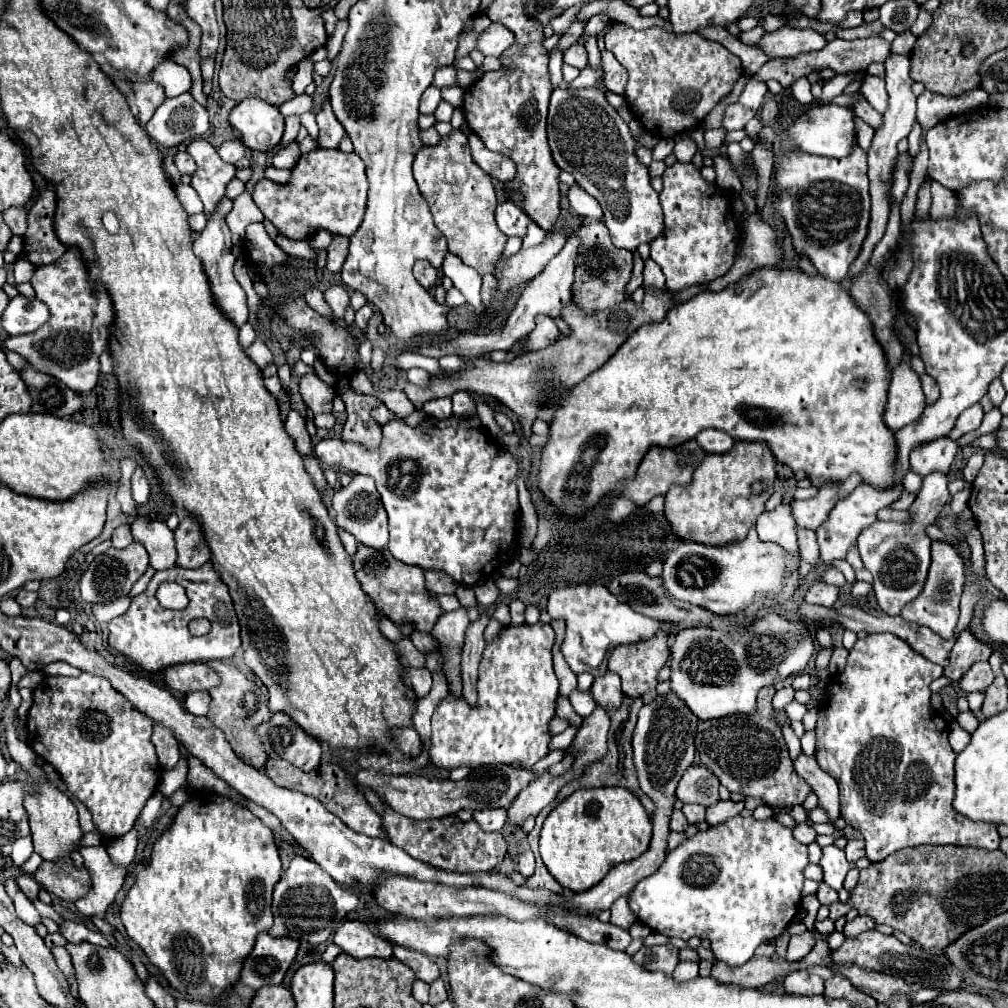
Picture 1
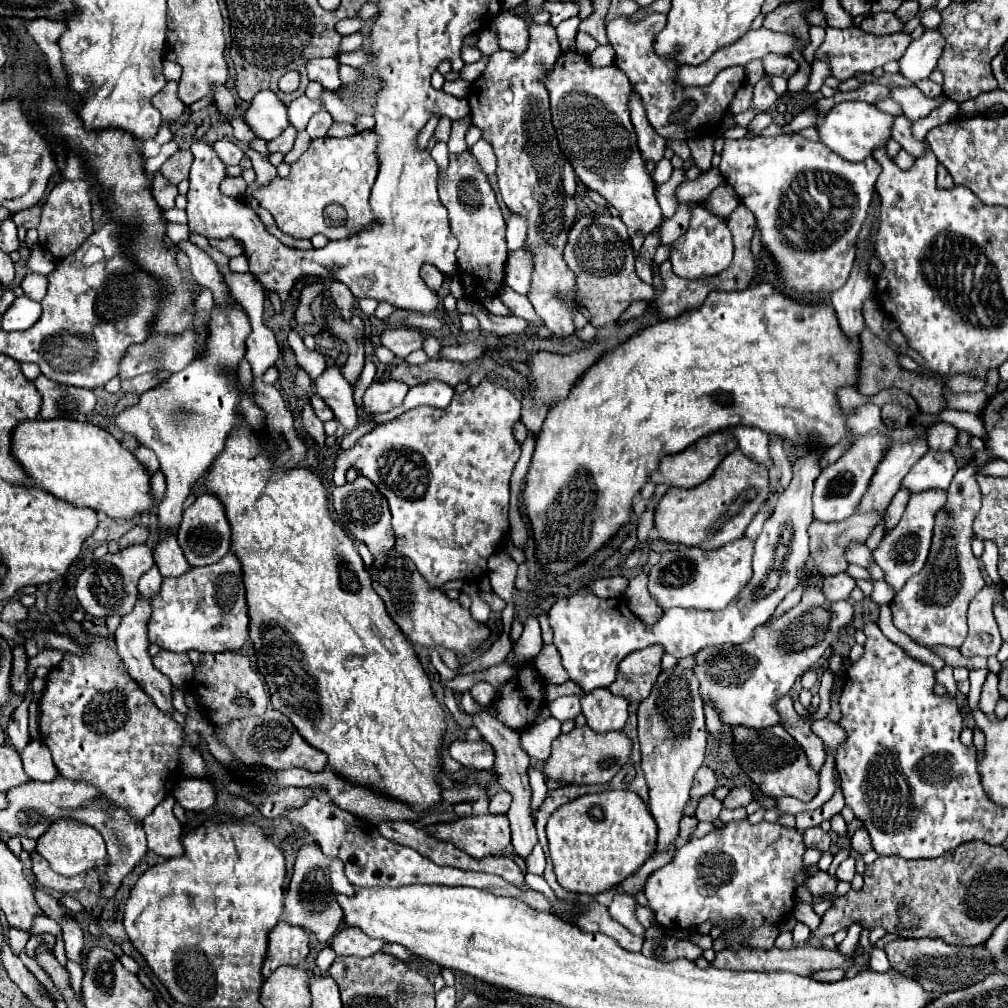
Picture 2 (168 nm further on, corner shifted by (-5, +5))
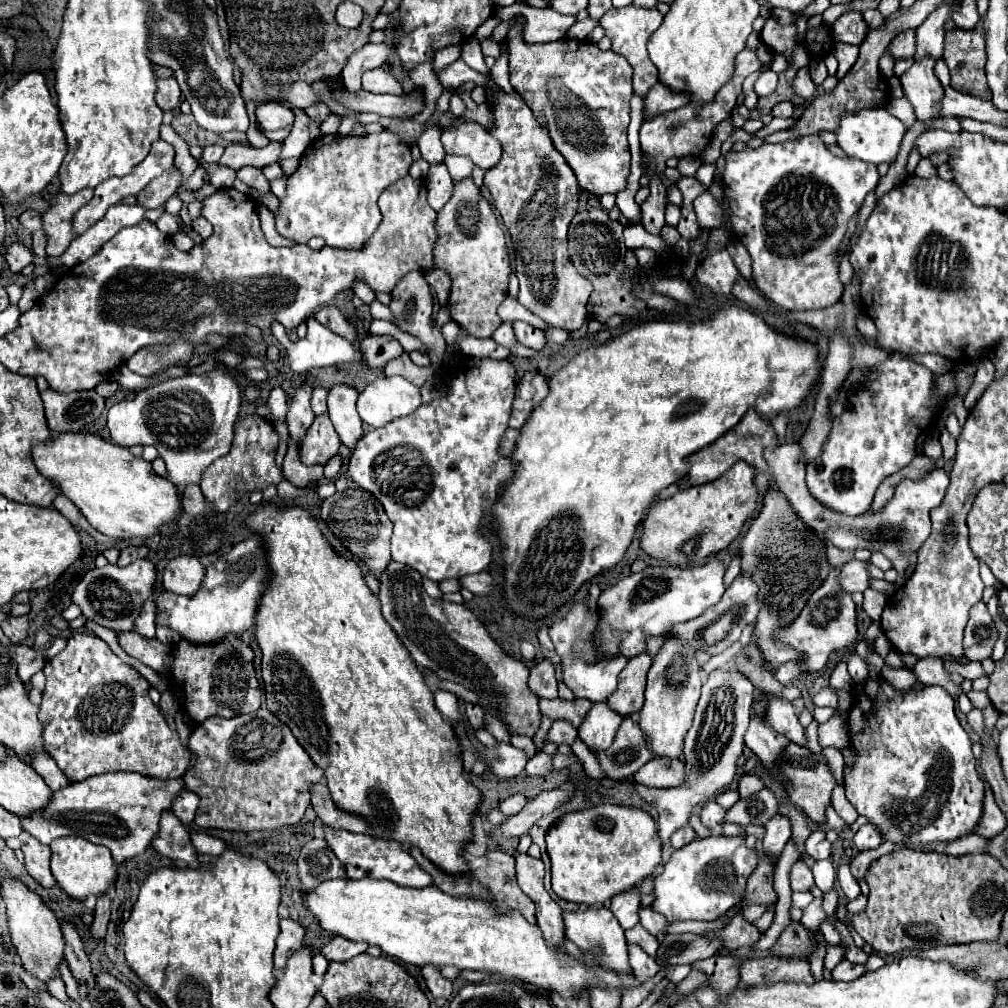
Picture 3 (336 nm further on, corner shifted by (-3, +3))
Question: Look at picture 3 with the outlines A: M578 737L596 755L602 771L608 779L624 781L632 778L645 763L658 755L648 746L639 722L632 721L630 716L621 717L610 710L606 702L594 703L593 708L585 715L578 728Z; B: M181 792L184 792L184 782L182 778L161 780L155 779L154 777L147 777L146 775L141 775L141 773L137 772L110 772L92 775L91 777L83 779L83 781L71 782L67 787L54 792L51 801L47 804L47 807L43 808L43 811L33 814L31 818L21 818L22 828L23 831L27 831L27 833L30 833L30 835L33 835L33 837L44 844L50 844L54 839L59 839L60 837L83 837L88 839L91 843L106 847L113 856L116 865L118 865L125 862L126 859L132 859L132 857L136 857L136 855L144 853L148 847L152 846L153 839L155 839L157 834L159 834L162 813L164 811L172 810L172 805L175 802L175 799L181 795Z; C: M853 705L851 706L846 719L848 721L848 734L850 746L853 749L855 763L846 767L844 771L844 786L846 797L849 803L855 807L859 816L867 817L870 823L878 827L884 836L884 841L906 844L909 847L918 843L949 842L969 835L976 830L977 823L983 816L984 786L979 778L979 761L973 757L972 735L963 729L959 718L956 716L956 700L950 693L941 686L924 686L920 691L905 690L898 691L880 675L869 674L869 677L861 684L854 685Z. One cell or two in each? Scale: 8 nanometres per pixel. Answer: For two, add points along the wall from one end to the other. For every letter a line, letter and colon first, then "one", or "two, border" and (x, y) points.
A: two, border (624, 718), (616, 730), (610, 746), (595, 754)
B: one
C: one

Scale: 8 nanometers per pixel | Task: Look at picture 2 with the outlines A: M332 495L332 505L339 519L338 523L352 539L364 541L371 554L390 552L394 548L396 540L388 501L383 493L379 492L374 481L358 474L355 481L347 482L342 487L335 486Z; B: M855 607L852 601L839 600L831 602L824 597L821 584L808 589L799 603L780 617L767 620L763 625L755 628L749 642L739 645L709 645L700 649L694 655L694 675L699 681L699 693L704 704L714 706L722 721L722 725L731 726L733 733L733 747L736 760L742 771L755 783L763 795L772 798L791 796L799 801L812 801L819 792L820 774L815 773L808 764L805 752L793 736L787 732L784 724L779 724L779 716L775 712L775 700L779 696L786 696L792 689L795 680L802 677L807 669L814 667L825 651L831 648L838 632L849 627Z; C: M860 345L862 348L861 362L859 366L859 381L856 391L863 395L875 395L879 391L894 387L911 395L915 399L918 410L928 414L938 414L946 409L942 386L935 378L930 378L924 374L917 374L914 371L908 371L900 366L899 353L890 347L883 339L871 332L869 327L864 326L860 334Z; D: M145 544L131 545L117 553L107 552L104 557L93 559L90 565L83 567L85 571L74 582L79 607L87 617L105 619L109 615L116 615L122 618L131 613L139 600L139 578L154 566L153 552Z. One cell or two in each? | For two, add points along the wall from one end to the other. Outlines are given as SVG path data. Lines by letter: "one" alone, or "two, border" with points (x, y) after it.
A: one
B: two, border (778, 724), (762, 728), (751, 728), (743, 724), (731, 726)
C: one
D: one

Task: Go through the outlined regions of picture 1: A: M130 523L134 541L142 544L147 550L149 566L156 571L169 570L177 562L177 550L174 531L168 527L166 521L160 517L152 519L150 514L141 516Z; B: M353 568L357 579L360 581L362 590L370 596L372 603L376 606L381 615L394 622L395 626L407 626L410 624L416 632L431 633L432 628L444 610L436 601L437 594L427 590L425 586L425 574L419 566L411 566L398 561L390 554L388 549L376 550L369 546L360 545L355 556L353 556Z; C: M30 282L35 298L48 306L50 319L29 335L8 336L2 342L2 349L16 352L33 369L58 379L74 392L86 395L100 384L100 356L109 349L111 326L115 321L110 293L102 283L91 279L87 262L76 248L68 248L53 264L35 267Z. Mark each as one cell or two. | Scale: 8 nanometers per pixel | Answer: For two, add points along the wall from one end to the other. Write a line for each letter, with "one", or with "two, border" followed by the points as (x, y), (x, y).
A: one
B: one
C: one

